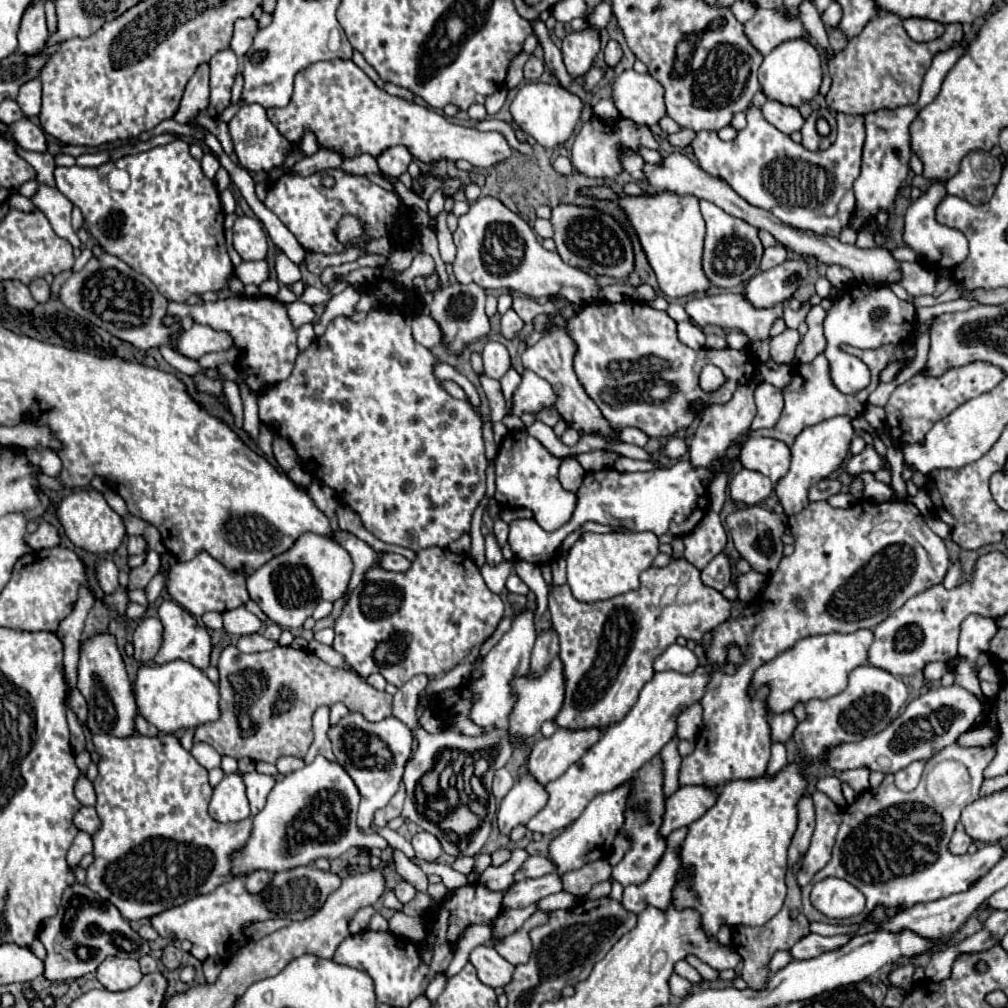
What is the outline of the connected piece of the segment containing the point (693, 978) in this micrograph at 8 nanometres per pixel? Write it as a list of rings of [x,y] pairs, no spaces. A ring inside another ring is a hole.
[[[677,961],[677,963],[675,963],[675,973],[681,975],[683,979],[691,981],[691,983],[699,983],[699,981],[703,981],[701,975],[699,975],[687,961]]]

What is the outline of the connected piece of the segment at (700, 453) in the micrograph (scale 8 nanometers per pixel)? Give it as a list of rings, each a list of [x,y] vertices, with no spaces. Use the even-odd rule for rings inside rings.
[[[749,381],[747,385],[739,385],[739,389],[735,391],[733,399],[725,405],[709,405],[703,413],[701,413],[701,421],[699,427],[691,439],[689,445],[689,461],[693,463],[693,467],[705,467],[709,469],[713,465],[713,461],[721,461],[725,457],[725,451],[743,435],[749,431],[749,425],[755,417],[755,401],[753,401],[753,391],[755,391],[755,381]]]

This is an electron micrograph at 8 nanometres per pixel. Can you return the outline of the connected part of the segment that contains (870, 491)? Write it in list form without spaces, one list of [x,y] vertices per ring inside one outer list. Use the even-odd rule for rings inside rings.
[[[863,471],[861,475],[853,475],[853,479],[861,479],[863,481],[863,499],[869,499],[873,503],[891,501],[891,497],[893,497],[891,487],[885,485],[885,483],[879,483],[873,473]]]

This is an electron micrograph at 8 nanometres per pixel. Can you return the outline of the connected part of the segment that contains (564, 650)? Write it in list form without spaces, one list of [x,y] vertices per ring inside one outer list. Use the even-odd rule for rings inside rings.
[[[685,559],[671,561],[667,567],[649,567],[641,573],[641,587],[617,595],[607,601],[581,603],[571,595],[567,585],[561,585],[549,593],[551,625],[559,637],[559,659],[563,663],[565,679],[565,701],[555,717],[555,725],[571,731],[579,729],[601,729],[619,723],[629,709],[635,705],[641,687],[653,677],[653,659],[663,653],[679,635],[701,641],[703,633],[721,625],[731,611],[733,603],[727,601],[719,591],[705,587],[699,579],[699,569],[695,569]]]

